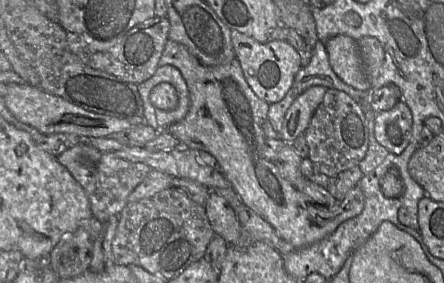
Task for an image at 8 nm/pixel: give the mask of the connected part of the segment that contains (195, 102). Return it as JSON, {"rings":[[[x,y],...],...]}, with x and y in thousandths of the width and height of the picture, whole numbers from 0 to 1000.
{"rings":[[[378,138],[356,216],[356,237],[369,230],[392,233],[408,254],[421,297],[428,353],[419,410],[408,428],[385,438],[372,463],[394,481],[405,498],[405,512],[475,544],[489,572],[489,594],[516,640],[545,714],[604,784],[622,823],[662,880],[691,873],[727,848],[745,830],[770,784],[813,753],[820,731],[820,689],[809,654],[793,664],[773,707],[755,717],[755,731],[723,742],[707,731],[691,696],[646,640],[613,569],[590,551],[590,512],[599,488],[592,438],[604,420],[606,367],[568,322],[532,205],[505,230],[462,233],[410,155]]]}

